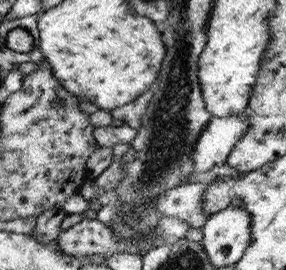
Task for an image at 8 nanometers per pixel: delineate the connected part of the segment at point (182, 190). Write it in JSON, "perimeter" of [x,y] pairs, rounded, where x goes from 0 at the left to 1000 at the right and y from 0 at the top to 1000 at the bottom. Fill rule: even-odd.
{"perimeter":[[[696,659],[671,678],[636,685],[573,707],[538,770],[591,807],[626,804],[650,815],[668,841],[706,841],[734,793],[713,778],[706,748],[710,707],[745,674],[741,667]]]}

